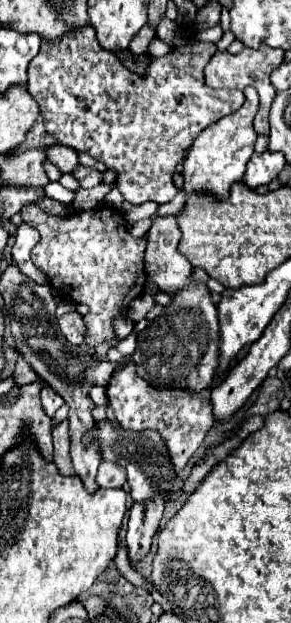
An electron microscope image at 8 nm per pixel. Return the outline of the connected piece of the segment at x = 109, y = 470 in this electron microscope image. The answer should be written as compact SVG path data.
M102 459L100 467L98 467L96 483L100 487L122 487L126 483L126 473L116 463L110 463L110 461Z

